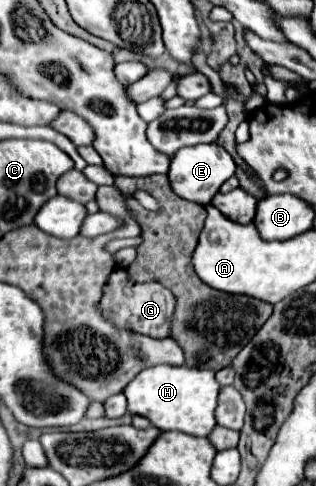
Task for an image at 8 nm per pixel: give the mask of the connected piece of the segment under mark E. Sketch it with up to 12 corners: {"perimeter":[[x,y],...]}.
{"perimeter":[[217,143],[183,147],[169,179],[179,197],[209,205],[235,175]]}

